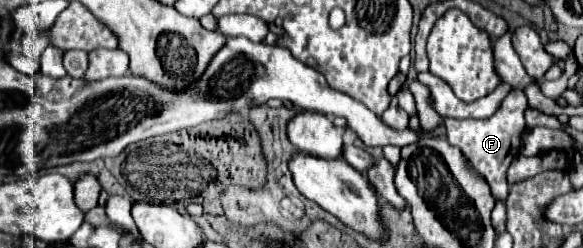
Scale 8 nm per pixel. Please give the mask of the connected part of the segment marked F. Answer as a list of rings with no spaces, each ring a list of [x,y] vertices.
[[[413,81],[409,85],[411,93],[415,95],[415,103],[417,103],[417,111],[419,111],[419,121],[421,127],[425,131],[431,131],[437,125],[443,125],[447,129],[447,141],[455,147],[459,147],[465,157],[471,161],[471,165],[487,179],[491,193],[497,201],[505,201],[509,195],[509,183],[507,183],[506,172],[513,159],[513,155],[519,153],[521,147],[521,137],[525,133],[525,119],[523,113],[527,109],[527,95],[521,89],[511,89],[509,95],[503,99],[501,107],[497,109],[495,115],[491,115],[489,119],[477,119],[477,121],[465,121],[465,119],[449,119],[449,117],[441,117],[433,107],[429,107],[427,97],[430,91],[421,85],[419,81]]]

